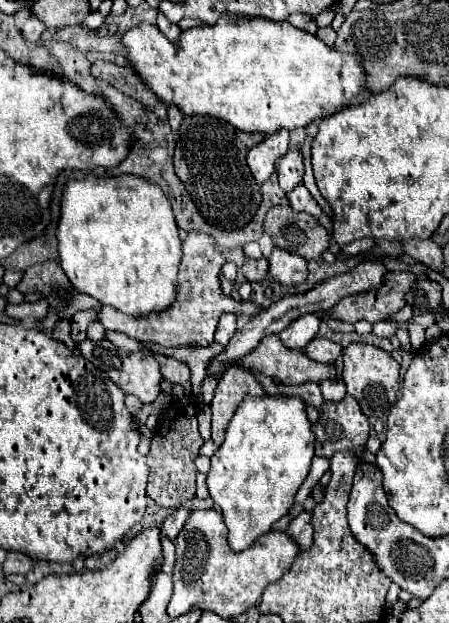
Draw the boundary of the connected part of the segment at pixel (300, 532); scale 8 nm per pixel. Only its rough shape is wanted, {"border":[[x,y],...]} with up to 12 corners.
{"border":[[309,513],[297,515],[285,531],[305,553],[313,545]]}

